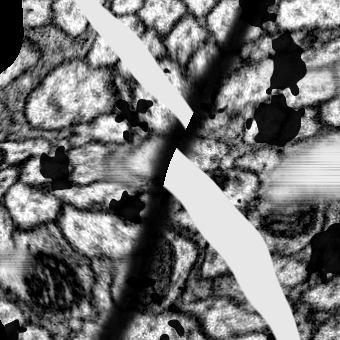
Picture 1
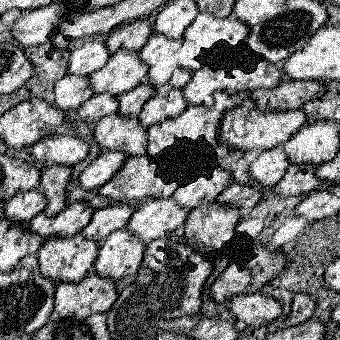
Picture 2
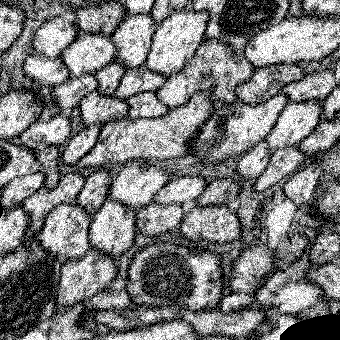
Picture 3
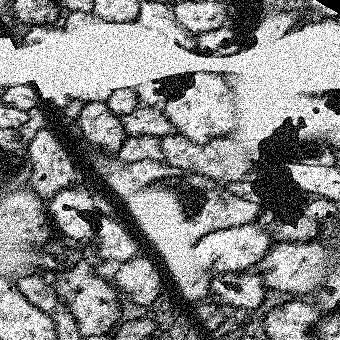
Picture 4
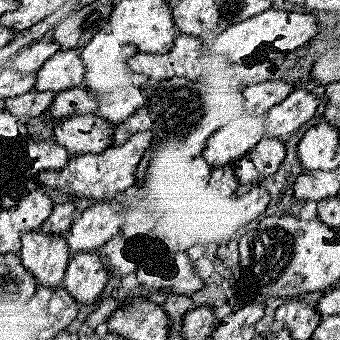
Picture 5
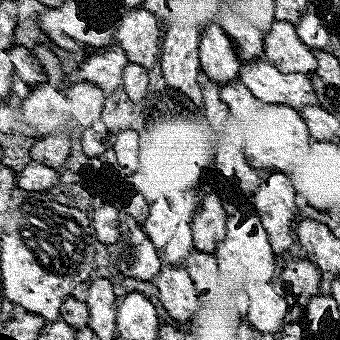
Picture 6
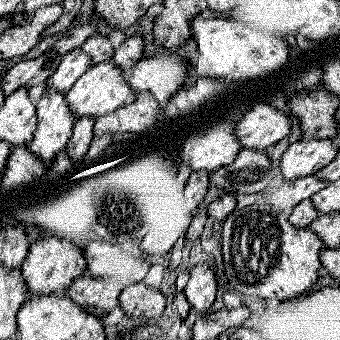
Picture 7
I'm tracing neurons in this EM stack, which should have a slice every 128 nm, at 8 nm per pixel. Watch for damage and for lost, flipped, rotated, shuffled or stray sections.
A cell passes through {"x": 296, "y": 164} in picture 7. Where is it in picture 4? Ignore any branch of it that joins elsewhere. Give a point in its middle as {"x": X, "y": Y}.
{"x": 288, "y": 328}

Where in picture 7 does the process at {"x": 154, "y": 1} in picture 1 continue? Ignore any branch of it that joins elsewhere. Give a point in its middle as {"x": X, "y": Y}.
{"x": 15, "y": 122}

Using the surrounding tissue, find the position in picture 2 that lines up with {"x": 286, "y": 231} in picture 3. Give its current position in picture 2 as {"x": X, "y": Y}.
{"x": 270, "y": 259}

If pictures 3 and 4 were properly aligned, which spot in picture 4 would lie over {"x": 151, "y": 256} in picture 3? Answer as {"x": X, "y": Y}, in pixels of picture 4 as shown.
{"x": 96, "y": 262}

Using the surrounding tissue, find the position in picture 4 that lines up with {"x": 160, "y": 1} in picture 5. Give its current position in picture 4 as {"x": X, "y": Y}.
{"x": 211, "y": 89}

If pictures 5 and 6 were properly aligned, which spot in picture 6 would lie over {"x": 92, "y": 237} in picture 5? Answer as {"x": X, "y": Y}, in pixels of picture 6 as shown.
{"x": 139, "y": 54}

